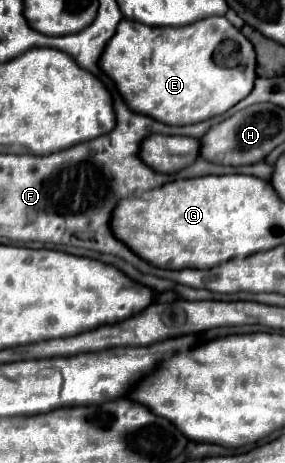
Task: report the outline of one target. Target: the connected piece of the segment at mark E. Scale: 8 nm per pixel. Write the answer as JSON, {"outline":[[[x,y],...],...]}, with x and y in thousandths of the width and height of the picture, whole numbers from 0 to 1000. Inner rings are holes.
{"outline":[[[726,37],[649,58],[523,58],[432,41],[411,58],[411,71],[382,84],[347,132],[347,145],[404,175],[432,218],[460,240],[523,248],[586,270],[677,270],[804,240],[888,197],[888,179],[902,171],[895,140],[902,132],[888,97],[789,37]],[[782,89],[825,89],[839,97],[839,145],[768,140],[754,132],[754,110]]]}

